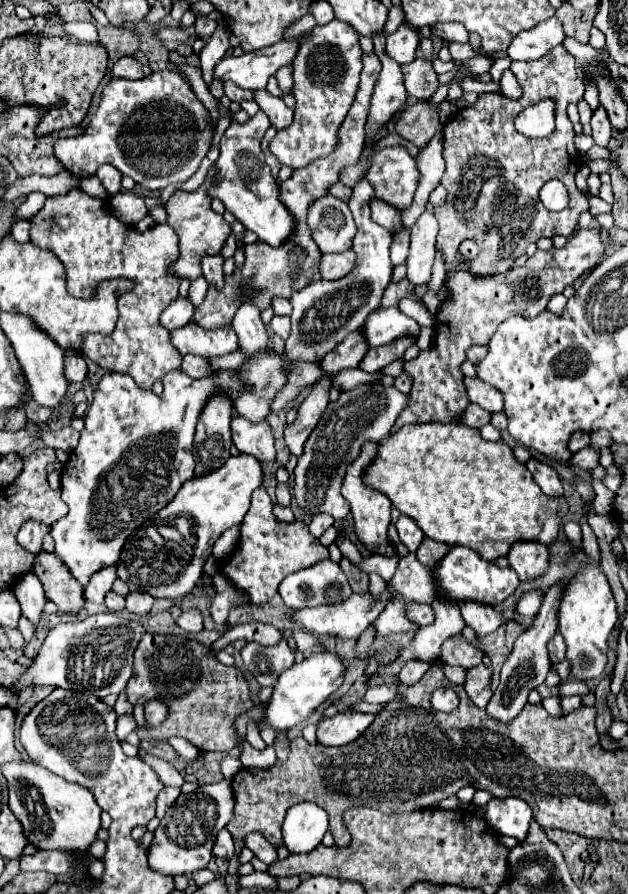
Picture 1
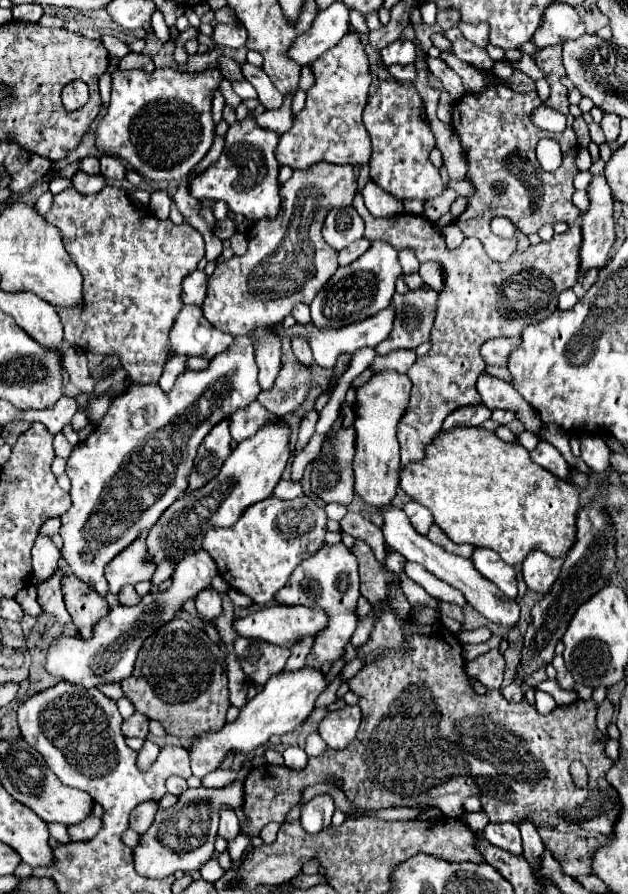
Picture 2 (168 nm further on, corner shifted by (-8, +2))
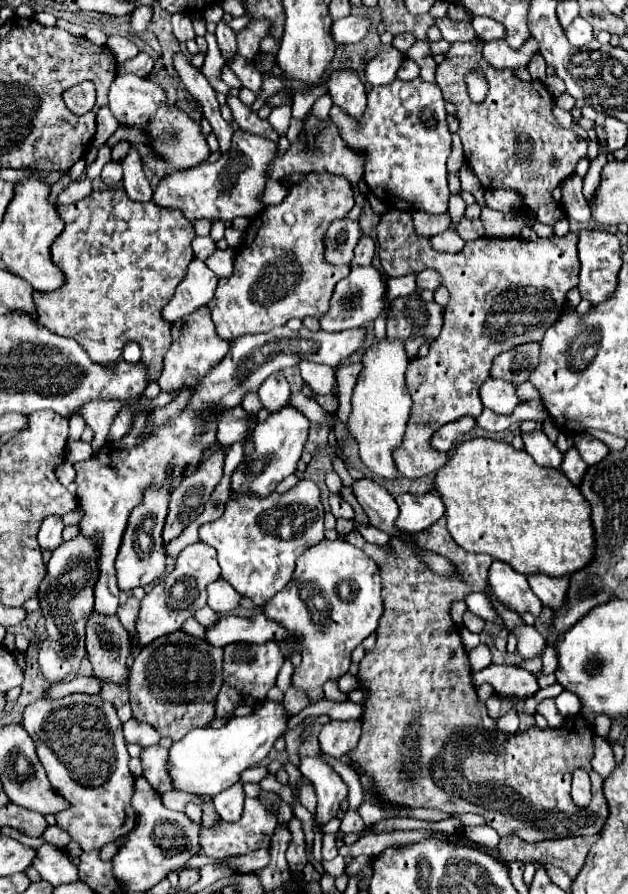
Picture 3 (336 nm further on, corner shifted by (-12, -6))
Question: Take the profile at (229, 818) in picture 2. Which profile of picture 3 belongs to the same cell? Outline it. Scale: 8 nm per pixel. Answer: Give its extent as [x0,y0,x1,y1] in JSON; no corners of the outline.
[212,782,244,822]

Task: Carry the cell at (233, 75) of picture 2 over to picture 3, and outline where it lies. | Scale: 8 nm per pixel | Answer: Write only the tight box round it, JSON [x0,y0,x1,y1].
[216,20,236,60]

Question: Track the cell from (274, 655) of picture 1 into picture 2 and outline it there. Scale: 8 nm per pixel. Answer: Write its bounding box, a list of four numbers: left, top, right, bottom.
[234,638,290,684]

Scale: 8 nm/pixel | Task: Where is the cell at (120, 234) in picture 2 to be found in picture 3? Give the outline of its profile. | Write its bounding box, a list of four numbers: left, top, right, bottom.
[34,188,196,380]

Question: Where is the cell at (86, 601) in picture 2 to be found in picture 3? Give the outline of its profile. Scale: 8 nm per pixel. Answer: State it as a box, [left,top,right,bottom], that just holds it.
[86,612,132,684]

